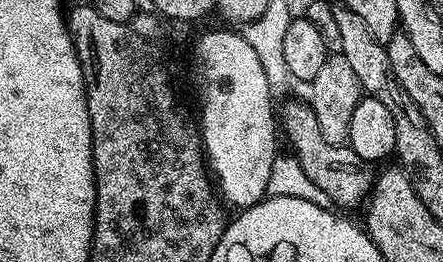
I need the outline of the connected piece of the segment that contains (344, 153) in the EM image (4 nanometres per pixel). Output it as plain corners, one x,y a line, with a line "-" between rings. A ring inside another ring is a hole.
303,102
289,105
287,115
281,118
281,128
284,135
286,132
294,148
292,151
300,162
305,175
329,195
331,202
336,207
338,205
345,208
353,208
357,205
360,207
366,201
372,189
372,172
370,174
366,163
355,156
347,144
333,145
324,139
311,106

